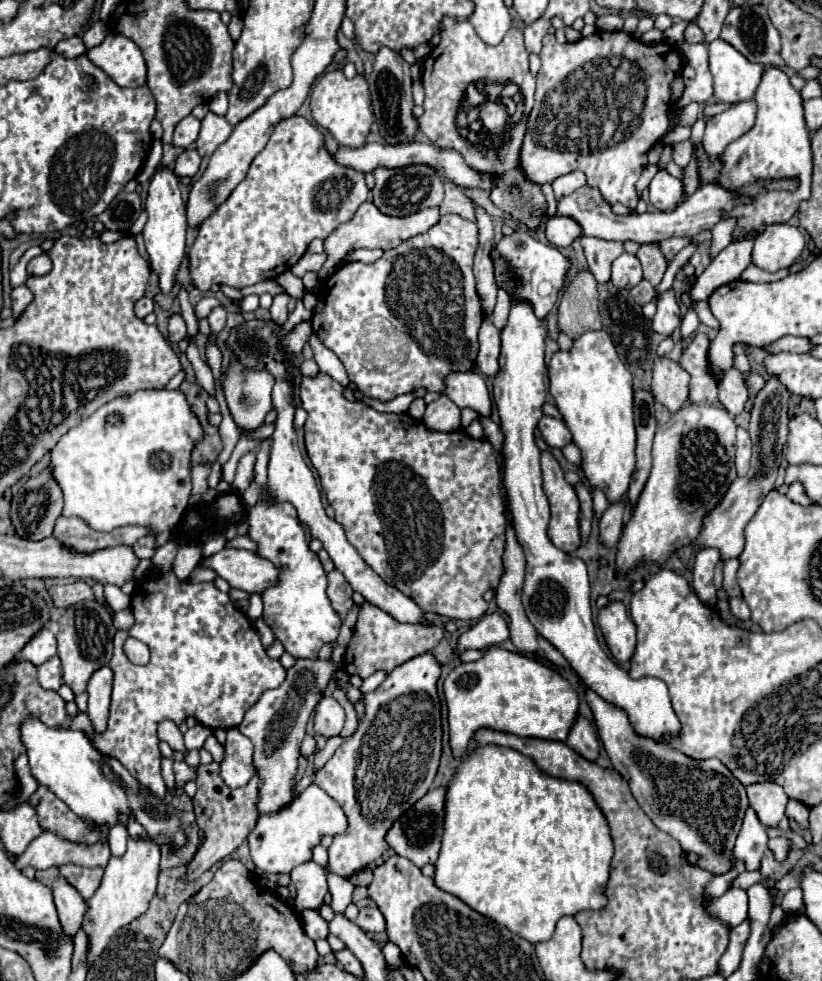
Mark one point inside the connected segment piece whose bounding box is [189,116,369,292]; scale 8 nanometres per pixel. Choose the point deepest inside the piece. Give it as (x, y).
(294, 193)

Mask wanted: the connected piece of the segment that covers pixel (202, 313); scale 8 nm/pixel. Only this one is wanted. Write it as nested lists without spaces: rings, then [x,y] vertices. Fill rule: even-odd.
[[[205,296],[205,298],[201,298],[197,304],[195,304],[195,316],[197,316],[197,320],[201,320],[201,318],[207,318],[209,316],[209,312],[213,310],[213,308],[217,308],[219,306],[219,300],[217,298],[209,298],[209,296]]]

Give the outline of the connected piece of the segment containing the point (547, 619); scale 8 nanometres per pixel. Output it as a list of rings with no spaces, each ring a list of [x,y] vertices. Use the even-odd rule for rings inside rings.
[[[513,302],[511,314],[505,330],[501,332],[501,356],[499,372],[493,380],[493,400],[499,412],[499,426],[505,436],[503,452],[503,486],[507,492],[517,542],[525,552],[525,586],[523,586],[523,606],[527,618],[537,628],[537,632],[549,640],[571,664],[571,668],[581,676],[581,680],[597,696],[609,704],[627,712],[633,730],[639,736],[663,742],[665,736],[681,736],[681,724],[671,708],[667,686],[659,678],[637,678],[633,680],[629,672],[617,666],[601,648],[595,636],[595,626],[589,608],[589,580],[587,568],[581,558],[573,558],[563,550],[555,548],[547,536],[549,524],[549,502],[541,488],[541,450],[535,444],[533,432],[543,416],[543,402],[547,395],[544,384],[547,366],[544,359],[545,336],[547,330],[543,320],[539,320],[529,304]]]

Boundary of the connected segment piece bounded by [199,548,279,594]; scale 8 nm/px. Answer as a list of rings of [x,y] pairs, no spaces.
[[[225,548],[209,558],[203,558],[199,566],[213,570],[217,576],[227,580],[229,586],[249,594],[261,592],[267,584],[275,584],[275,576],[279,574],[269,560],[255,556],[255,552],[233,548]]]

